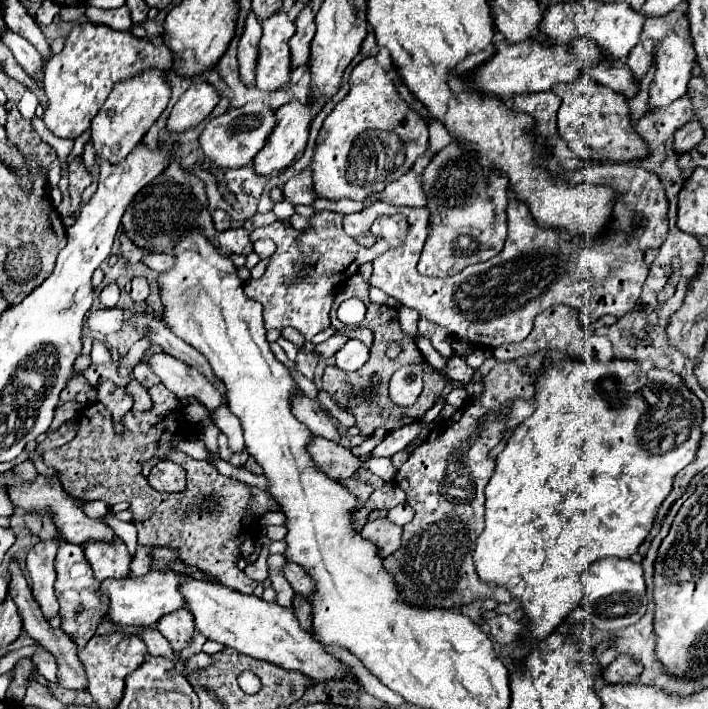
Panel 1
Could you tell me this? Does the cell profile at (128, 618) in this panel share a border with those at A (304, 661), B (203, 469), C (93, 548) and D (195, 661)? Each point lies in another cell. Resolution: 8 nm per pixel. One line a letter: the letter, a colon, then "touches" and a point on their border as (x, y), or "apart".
A: touches (181, 592)
B: touches (140, 575)
C: touches (113, 577)
D: apart

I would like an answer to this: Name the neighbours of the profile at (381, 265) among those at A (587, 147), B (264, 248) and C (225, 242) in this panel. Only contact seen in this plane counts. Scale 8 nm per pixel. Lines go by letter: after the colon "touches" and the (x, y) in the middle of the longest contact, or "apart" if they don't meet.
A: touches (619, 162)
B: apart
C: apart

